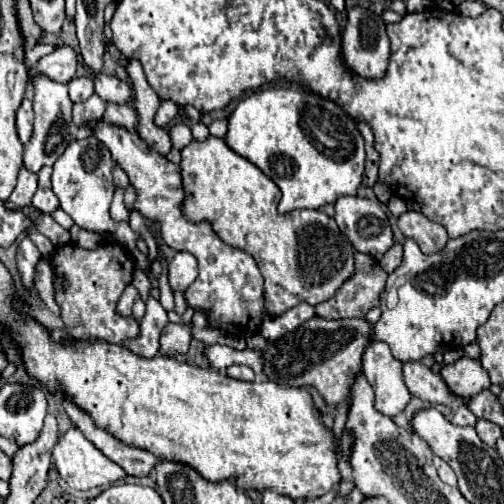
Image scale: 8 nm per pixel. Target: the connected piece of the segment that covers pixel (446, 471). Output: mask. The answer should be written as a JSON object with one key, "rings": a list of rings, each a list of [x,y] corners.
{"rings":[[[433,458],[433,466],[437,468],[439,472],[439,478],[449,484],[449,486],[457,486],[457,476],[453,474],[453,470],[449,468],[449,464],[445,464],[441,458]]]}

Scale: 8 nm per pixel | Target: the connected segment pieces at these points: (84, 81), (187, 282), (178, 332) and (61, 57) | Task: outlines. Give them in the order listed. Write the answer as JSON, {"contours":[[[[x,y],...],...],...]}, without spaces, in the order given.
{"contours":[[[[89,76],[73,78],[69,82],[69,96],[73,102],[85,102],[89,96],[93,96],[93,80]]],[[[177,252],[169,262],[169,286],[173,292],[187,290],[197,278],[197,260],[189,252]]],[[[167,324],[161,334],[161,354],[175,358],[177,354],[185,356],[191,342],[191,328],[189,324]]],[[[63,44],[59,46],[55,52],[43,56],[39,62],[37,62],[37,68],[31,70],[31,74],[37,74],[37,72],[45,72],[51,80],[57,80],[57,82],[69,82],[73,76],[75,76],[75,70],[77,70],[77,50],[69,44]]]]}

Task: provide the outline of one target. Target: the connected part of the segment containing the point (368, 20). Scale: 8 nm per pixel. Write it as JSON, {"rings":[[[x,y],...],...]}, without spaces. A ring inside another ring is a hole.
{"rings":[[[353,8],[349,10],[349,22],[343,34],[343,54],[347,64],[365,80],[379,80],[381,76],[385,76],[387,66],[389,66],[389,38],[385,32],[385,24],[381,24],[381,18],[377,12],[373,10],[365,10],[365,8]]]}

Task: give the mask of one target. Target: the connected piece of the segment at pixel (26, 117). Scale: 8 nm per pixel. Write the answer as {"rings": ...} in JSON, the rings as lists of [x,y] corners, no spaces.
{"rings":[[[25,98],[17,110],[17,134],[23,144],[27,144],[33,136],[33,104],[29,98]]]}

